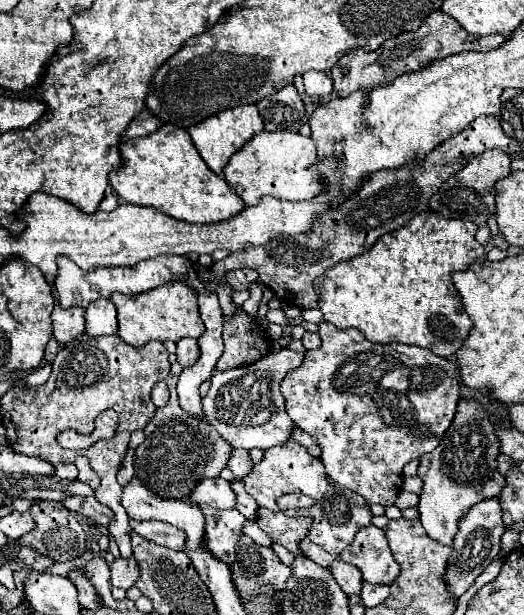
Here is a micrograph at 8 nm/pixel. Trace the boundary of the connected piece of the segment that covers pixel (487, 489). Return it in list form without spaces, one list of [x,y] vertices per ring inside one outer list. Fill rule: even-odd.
[[[461,398],[455,418],[447,428],[441,444],[421,456],[421,464],[417,468],[419,478],[425,482],[421,500],[417,504],[421,512],[421,524],[427,534],[445,544],[453,544],[453,536],[457,532],[459,518],[477,502],[487,498],[497,498],[503,490],[505,478],[497,472],[497,456],[499,456],[499,438],[493,432],[493,422],[489,412],[475,398]]]

